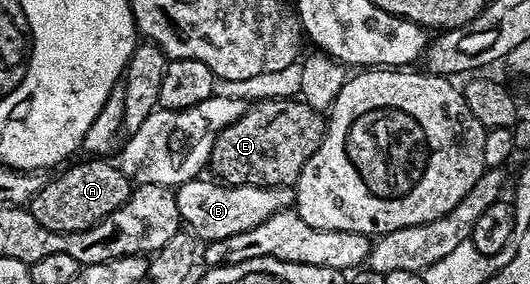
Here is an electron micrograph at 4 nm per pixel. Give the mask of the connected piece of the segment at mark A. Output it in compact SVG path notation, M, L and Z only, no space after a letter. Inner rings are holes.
M94 156L86 161L90 162L75 161L70 164L75 164L75 166L67 165L65 169L58 172L63 172L63 174L56 175L51 182L50 179L43 181L40 192L36 192L34 199L29 202L28 208L32 212L32 216L36 216L36 220L40 220L40 224L44 224L44 228L52 228L52 232L64 232L65 234L87 230L95 226L100 220L104 220L104 216L116 212L116 208L120 208L120 204L124 204L128 200L132 183L124 176L120 167L102 156Z

